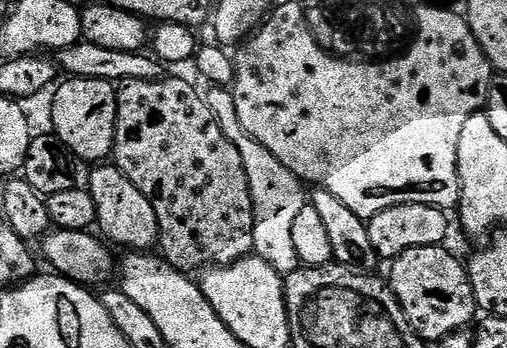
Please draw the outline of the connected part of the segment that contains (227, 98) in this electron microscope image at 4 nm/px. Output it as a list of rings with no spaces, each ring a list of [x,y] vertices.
[[[212,86],[205,98],[209,109],[217,117],[217,125],[221,125],[221,133],[237,145],[237,153],[241,153],[241,161],[245,165],[245,177],[249,181],[249,193],[253,197],[253,252],[261,261],[273,265],[277,273],[286,276],[293,273],[301,265],[297,257],[297,249],[293,249],[293,224],[301,213],[301,209],[309,206],[309,195],[303,180],[293,174],[265,145],[261,145],[249,133],[245,133],[245,125],[241,125],[241,117],[237,117],[237,105],[234,94],[226,87]]]

